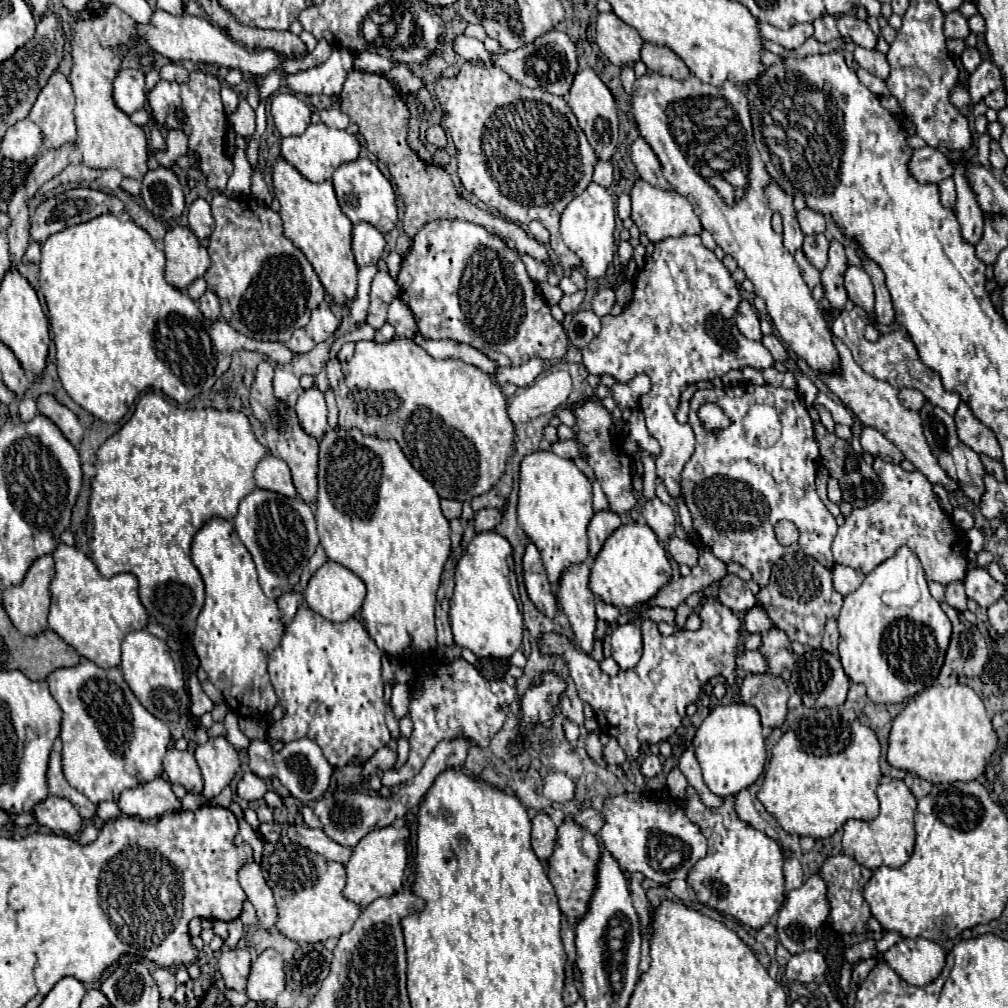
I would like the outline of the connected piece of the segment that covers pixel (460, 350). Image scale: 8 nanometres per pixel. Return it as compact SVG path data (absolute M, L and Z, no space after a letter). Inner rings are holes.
M416 334L412 340L436 360L456 358L456 360L462 360L466 364L480 368L486 374L496 372L496 362L488 360L488 356L484 356L480 350L472 348L470 344L462 344L462 342L454 342L454 340L430 340L430 338L422 338L420 334Z

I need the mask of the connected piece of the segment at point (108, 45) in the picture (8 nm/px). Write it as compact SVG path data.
M108 6L104 16L92 16L88 20L78 20L72 24L72 60L74 68L70 74L70 84L76 94L76 128L78 128L78 148L84 154L84 164L90 168L116 168L126 178L142 180L148 172L148 142L144 130L130 122L130 118L116 108L112 100L112 80L120 70L120 44L128 44L136 36L134 20L116 6Z

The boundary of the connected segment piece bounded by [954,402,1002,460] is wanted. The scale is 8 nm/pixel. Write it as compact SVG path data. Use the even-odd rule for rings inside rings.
M962 402L958 406L958 410L954 414L954 420L956 420L958 438L966 446L970 446L974 452L986 454L994 460L1002 458L1002 450L1000 450L1000 444L996 440L996 434L972 414L972 410L968 408L966 402Z

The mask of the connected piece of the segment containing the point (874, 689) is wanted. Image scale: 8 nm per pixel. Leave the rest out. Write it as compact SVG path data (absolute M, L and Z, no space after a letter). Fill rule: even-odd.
M902 546L892 558L878 564L862 586L844 598L838 616L838 652L852 682L864 684L876 704L896 704L912 698L934 680L944 664L952 624L930 596L924 570L916 554Z

